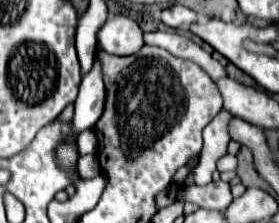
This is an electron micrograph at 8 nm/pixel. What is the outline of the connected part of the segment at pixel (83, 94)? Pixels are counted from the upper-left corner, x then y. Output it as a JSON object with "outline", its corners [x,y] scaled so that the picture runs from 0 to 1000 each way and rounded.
{"outline":[[[348,287],[348,305],[326,305],[326,323],[305,332],[290,359],[283,430],[269,448],[269,502],[254,529],[269,601],[290,601],[297,583],[341,565],[348,529],[369,502],[369,457],[376,457],[376,377],[362,305]]]}

